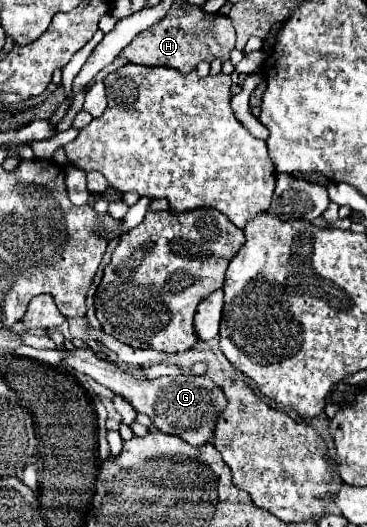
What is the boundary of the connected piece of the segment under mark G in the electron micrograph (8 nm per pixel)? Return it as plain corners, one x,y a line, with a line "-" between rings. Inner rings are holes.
72,349
66,351
62,363
70,371
80,371
92,377
96,383
112,389
118,395
124,395
138,413
146,413
154,427
184,439
192,447
200,447
204,443
212,443
212,427
216,423
216,415
224,411
224,393
204,375
180,375
180,377
158,377
158,379
136,379
134,375
122,371
112,361
102,361
90,349

